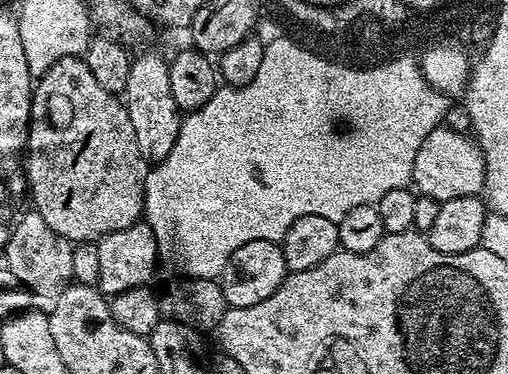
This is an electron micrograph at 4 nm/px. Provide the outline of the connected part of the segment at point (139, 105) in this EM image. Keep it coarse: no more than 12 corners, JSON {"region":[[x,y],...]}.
{"region":[[136,56],[123,92],[146,161],[171,153],[183,112],[166,56]]}

